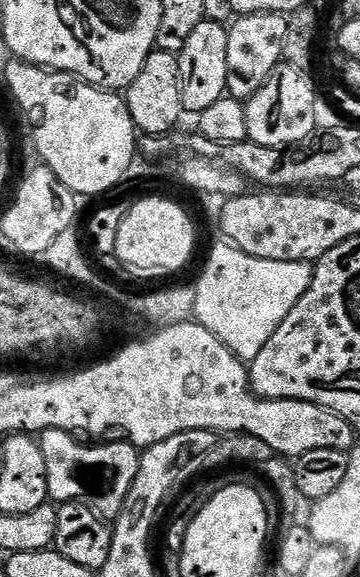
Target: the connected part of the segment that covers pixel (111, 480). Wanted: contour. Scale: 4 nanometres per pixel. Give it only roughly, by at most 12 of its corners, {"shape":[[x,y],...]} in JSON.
{"shape":[[40,433],[49,500],[117,519],[135,482],[132,443]]}

